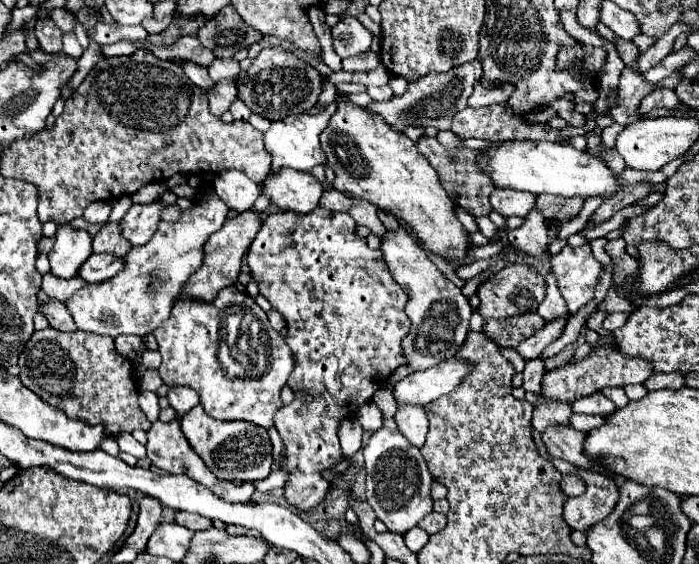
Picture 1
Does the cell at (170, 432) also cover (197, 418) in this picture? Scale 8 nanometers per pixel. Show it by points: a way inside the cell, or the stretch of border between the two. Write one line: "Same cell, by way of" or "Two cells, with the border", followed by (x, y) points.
Two cells, with the border (178, 419), (187, 442), (198, 454), (198, 457), (201, 457), (207, 468), (219, 480), (232, 481)

